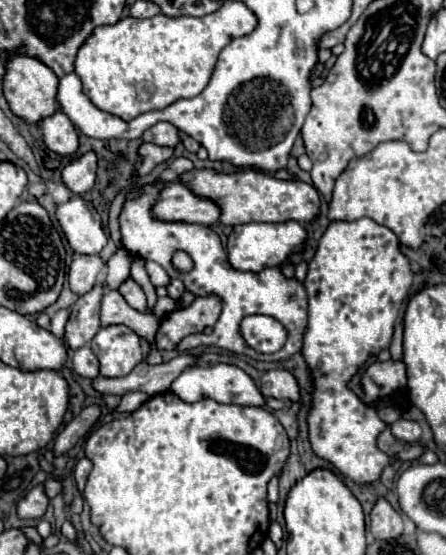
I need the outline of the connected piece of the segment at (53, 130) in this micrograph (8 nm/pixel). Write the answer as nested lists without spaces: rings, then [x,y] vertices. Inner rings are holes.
[[[57,111],[55,115],[43,119],[39,127],[43,131],[43,141],[49,151],[63,157],[73,157],[77,153],[79,149],[77,131],[65,113]]]

